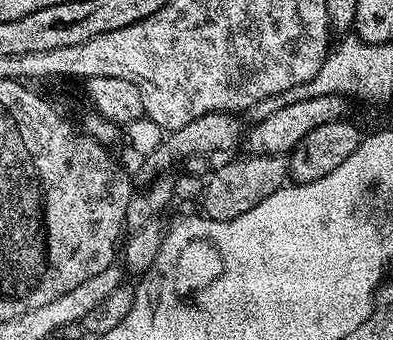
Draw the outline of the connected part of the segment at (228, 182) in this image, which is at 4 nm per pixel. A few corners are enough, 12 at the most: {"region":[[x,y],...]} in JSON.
{"region":[[243,153],[205,179],[201,213],[227,222],[288,182],[281,154]]}

